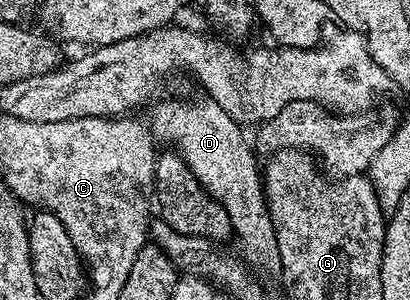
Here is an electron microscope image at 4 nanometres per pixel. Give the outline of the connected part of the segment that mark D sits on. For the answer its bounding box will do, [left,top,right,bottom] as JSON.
[149,98,279,268]

